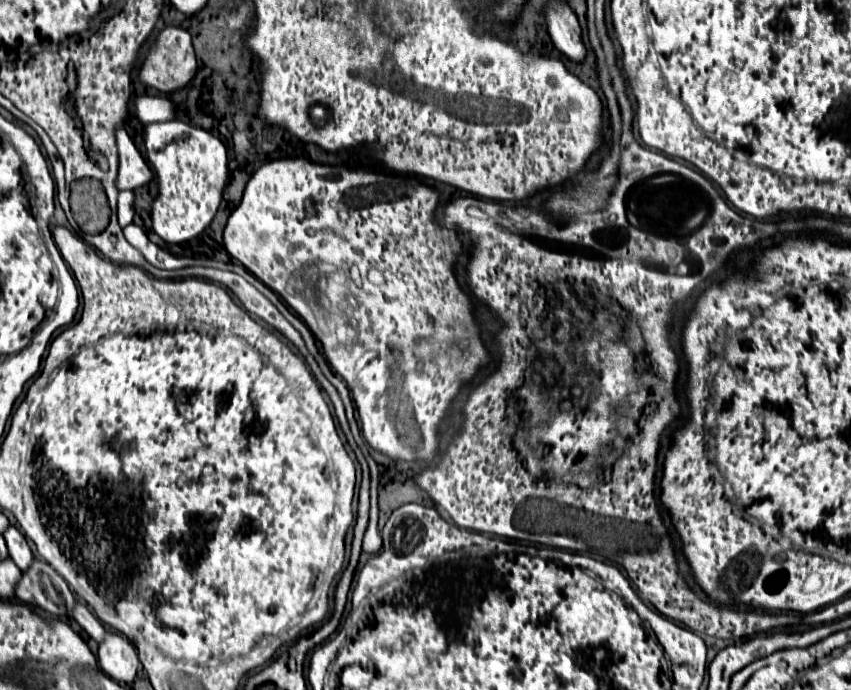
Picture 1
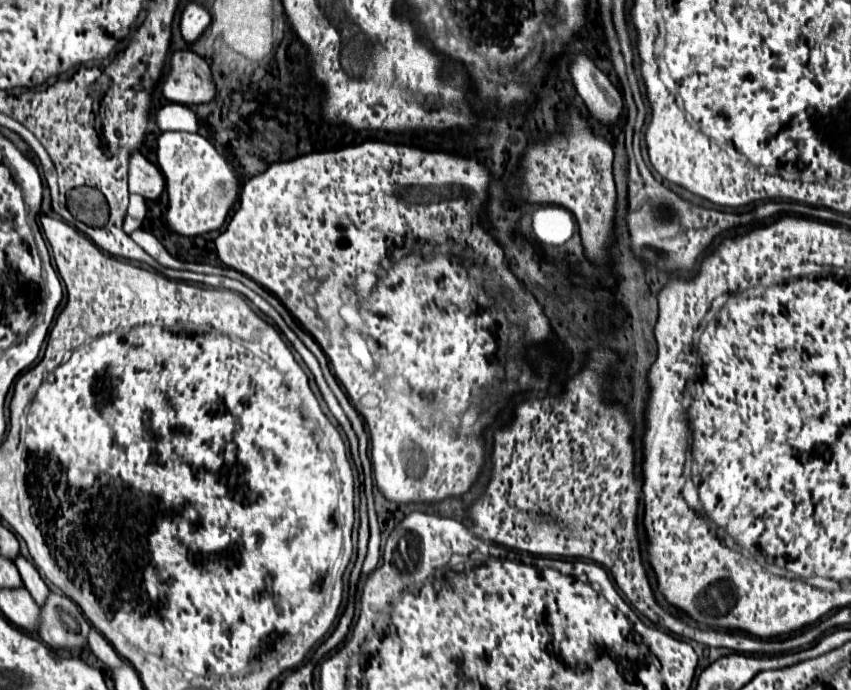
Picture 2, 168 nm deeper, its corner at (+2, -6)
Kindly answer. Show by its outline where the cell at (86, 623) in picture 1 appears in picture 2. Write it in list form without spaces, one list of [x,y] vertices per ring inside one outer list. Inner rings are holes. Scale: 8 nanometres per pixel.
[[[92,629],[90,631],[90,637],[88,637],[88,643],[90,643],[90,649],[92,649],[92,653],[108,667],[108,669],[116,669],[116,667],[120,667],[124,661],[122,661],[122,657],[118,659],[118,653],[114,651],[114,647],[96,631],[96,629]]]

